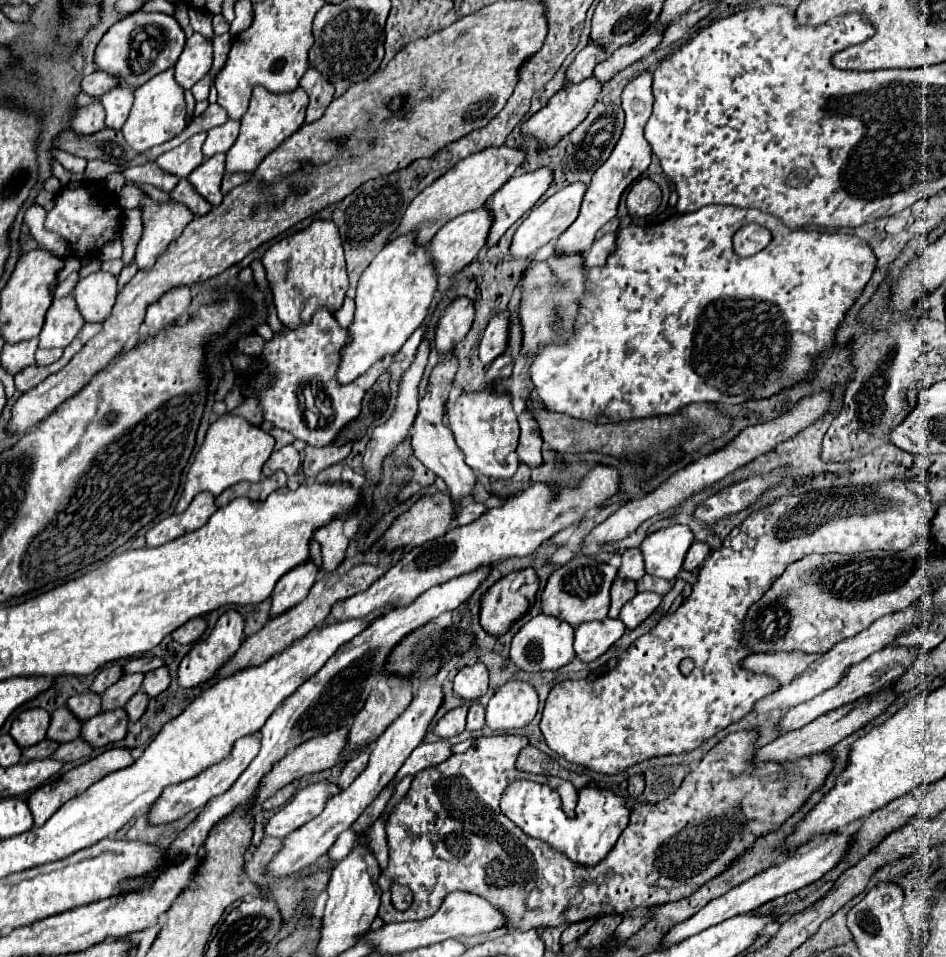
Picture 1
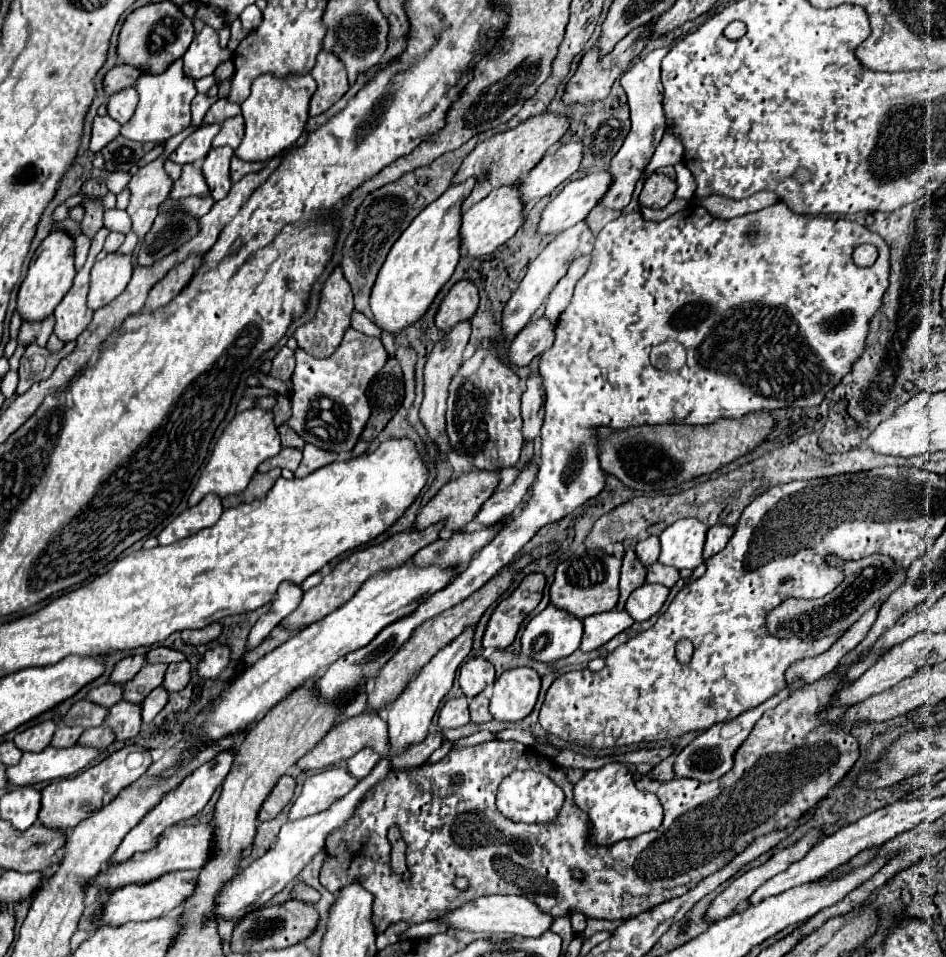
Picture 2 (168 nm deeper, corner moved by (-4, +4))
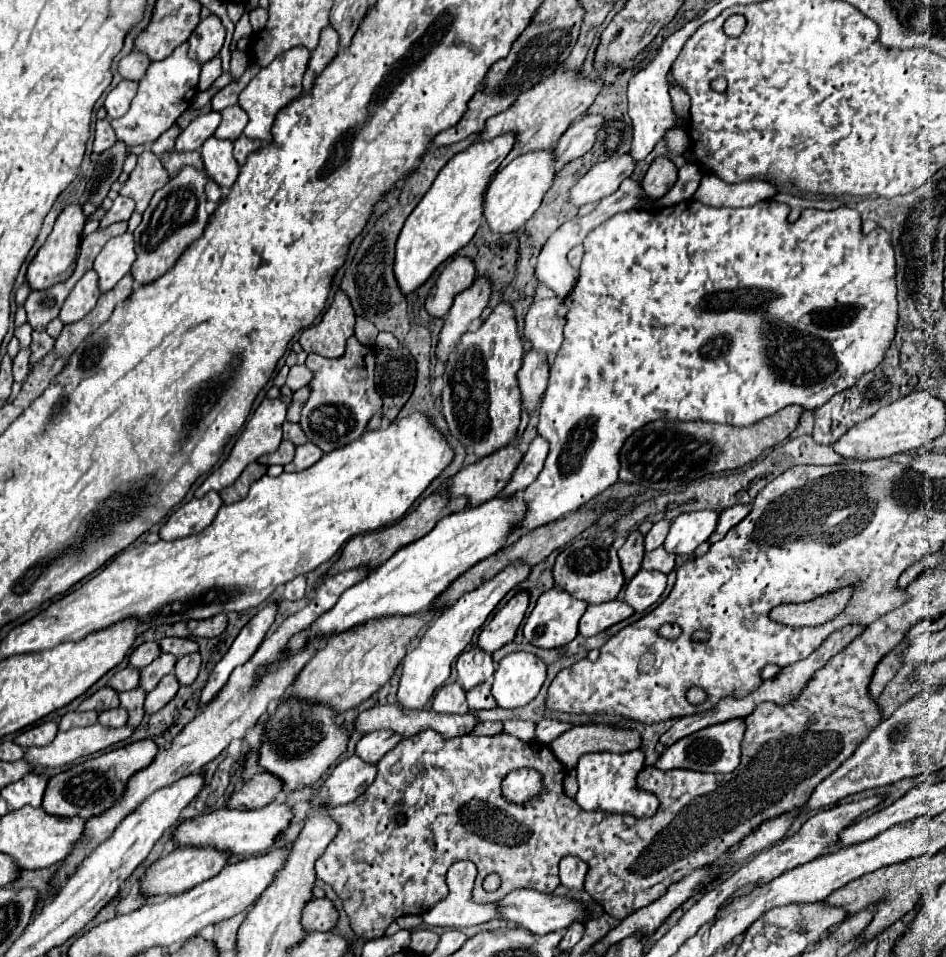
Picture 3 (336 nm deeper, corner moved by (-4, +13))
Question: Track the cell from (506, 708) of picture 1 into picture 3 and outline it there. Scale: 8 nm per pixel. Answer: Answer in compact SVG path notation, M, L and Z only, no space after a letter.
M516 651L506 655L494 673L492 695L504 709L530 703L546 679L546 665L534 653Z

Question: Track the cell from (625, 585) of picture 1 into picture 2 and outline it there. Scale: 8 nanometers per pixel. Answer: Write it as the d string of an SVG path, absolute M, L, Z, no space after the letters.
M628 546L622 560L622 576L620 576L620 600L616 604L618 610L624 610L624 604L632 590L640 588L646 582L646 568L638 562L634 546Z

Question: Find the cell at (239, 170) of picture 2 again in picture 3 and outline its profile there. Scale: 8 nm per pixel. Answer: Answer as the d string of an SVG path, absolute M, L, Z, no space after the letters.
M238 137L236 141L234 141L234 157L236 157L236 161L238 161L238 165L244 165L244 161L246 161L246 157L250 155L250 153L254 153L254 151L258 151L262 147L262 141L256 141L256 139L248 139L248 137Z

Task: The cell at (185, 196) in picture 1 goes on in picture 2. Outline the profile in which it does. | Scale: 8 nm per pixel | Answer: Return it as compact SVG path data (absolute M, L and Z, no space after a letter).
M200 164L182 166L182 176L174 182L170 190L170 198L180 200L186 196L208 196L208 186L204 182Z

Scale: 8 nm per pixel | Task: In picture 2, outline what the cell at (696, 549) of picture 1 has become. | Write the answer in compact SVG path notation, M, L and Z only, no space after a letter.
M712 526L712 528L708 528L706 542L704 542L704 552L702 552L704 560L708 560L716 552L720 552L728 544L732 532L734 532L734 528L728 528L728 526Z

